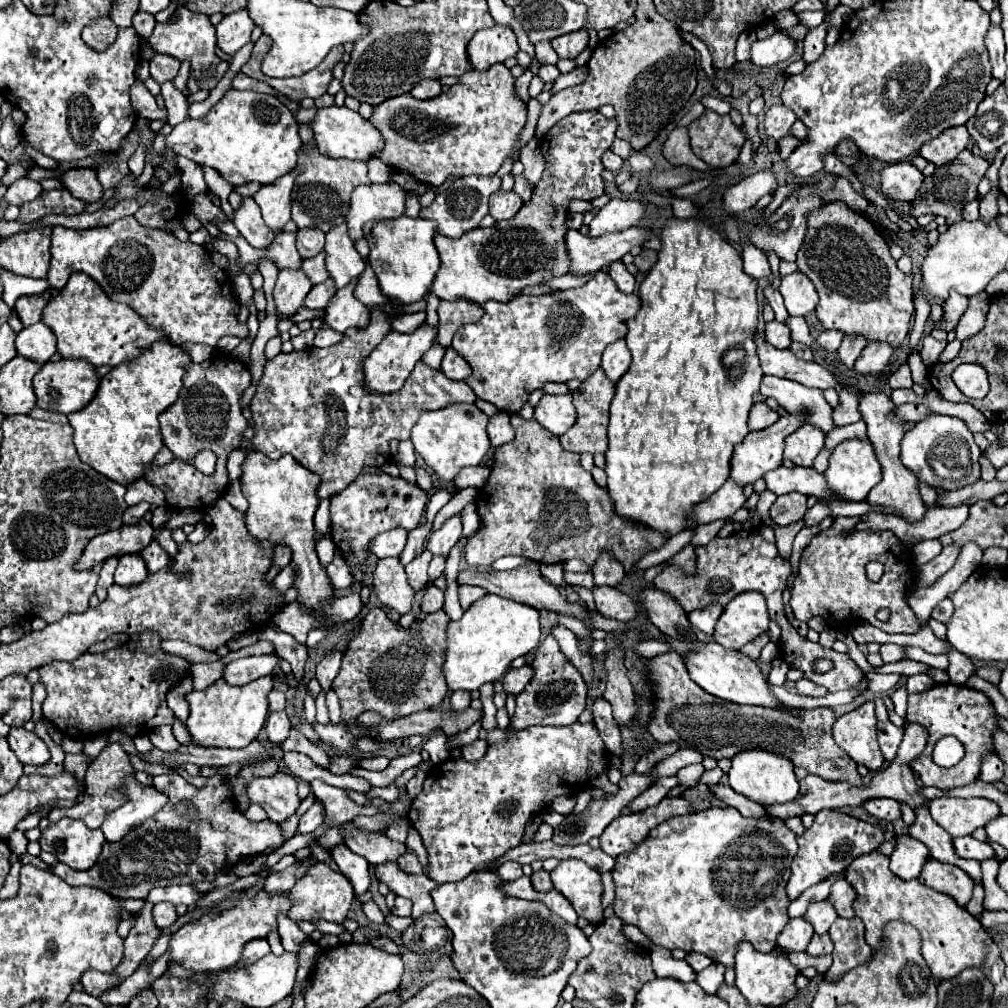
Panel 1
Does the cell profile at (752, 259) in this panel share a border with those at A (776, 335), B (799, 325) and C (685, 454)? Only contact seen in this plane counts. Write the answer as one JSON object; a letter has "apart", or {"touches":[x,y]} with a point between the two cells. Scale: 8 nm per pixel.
{"A":"apart","B":"apart","C":{"touches":[744,271]}}

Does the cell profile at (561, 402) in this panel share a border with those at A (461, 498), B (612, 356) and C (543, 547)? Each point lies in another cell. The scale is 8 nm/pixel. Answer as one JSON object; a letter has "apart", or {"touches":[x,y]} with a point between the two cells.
{"A":"apart","B":"apart","C":{"touches":[545,427]}}

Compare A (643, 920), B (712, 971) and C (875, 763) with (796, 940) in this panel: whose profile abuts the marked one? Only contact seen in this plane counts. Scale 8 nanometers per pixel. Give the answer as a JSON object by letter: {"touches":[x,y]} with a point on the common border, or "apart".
{"A":{"touches":[781,930]},"B":"apart","C":"apart"}

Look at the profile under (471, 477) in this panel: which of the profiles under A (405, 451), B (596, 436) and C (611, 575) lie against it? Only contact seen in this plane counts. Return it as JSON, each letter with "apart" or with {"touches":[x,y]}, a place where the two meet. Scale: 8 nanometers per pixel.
{"A":"apart","B":"apart","C":"apart"}

